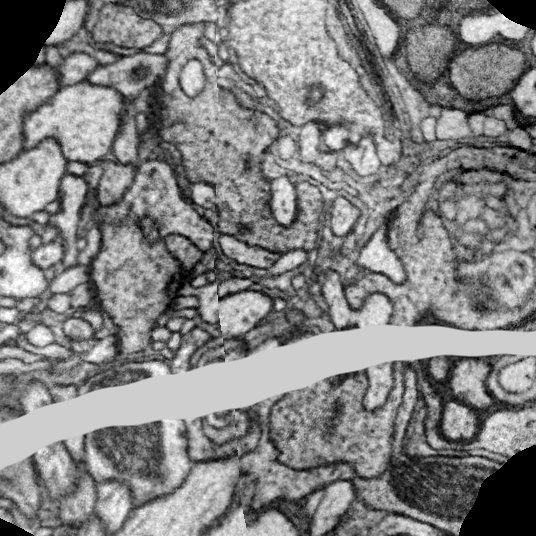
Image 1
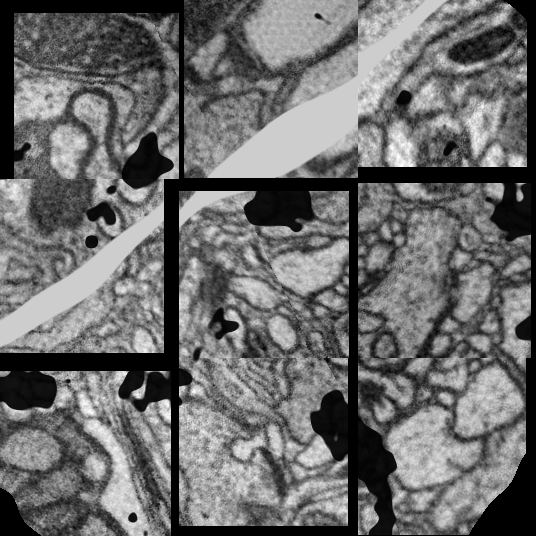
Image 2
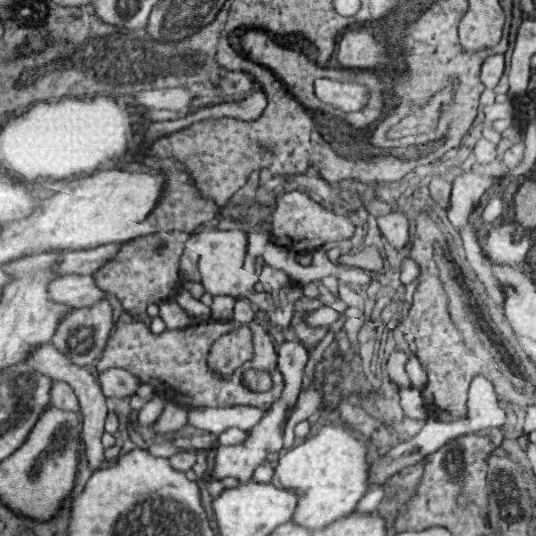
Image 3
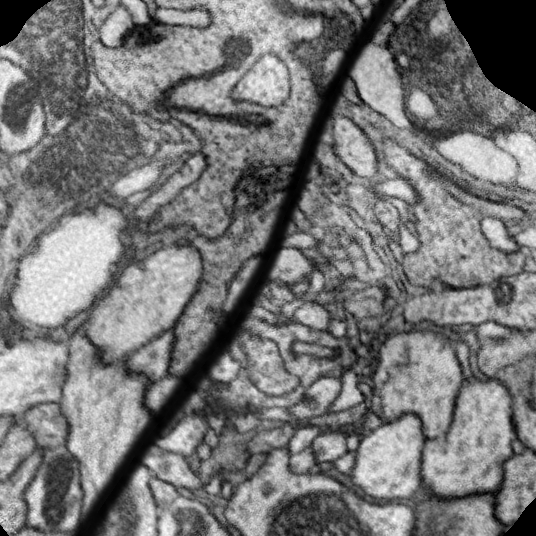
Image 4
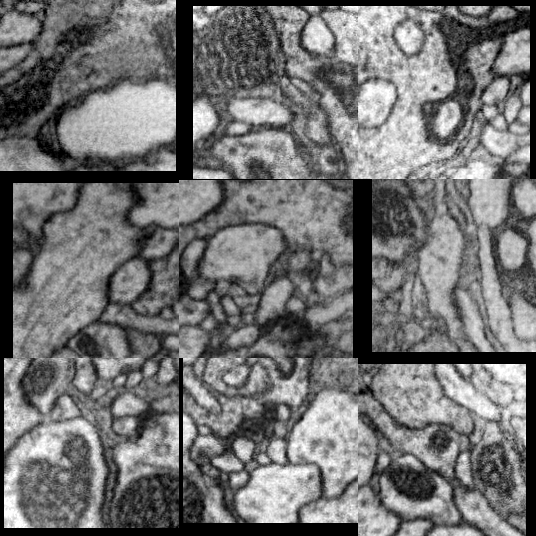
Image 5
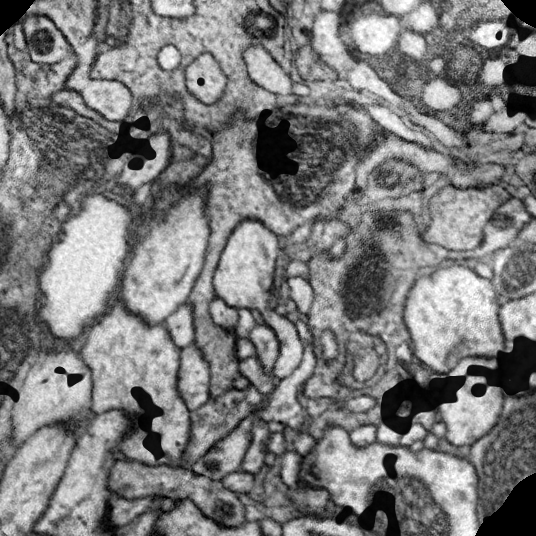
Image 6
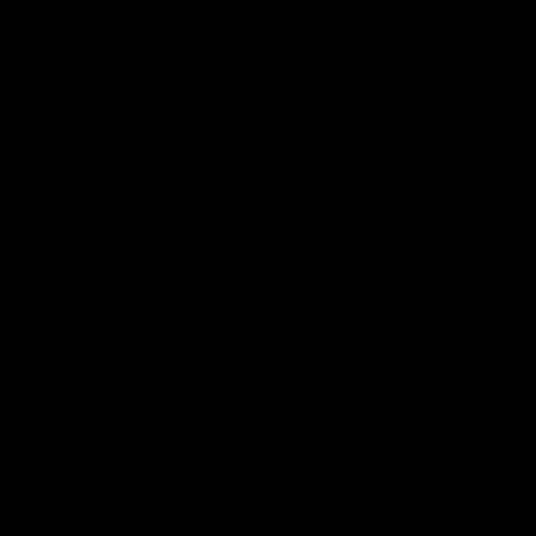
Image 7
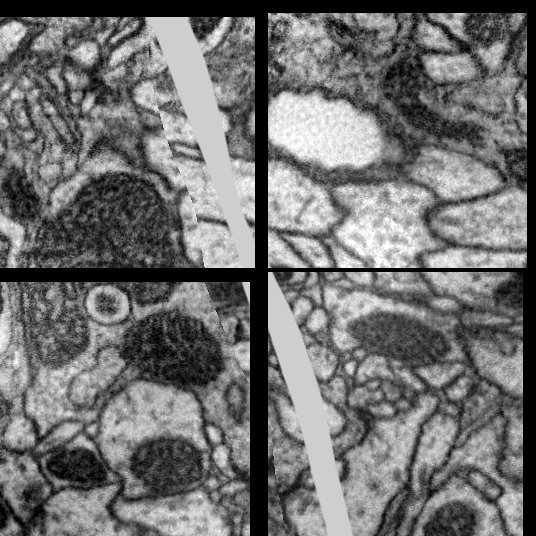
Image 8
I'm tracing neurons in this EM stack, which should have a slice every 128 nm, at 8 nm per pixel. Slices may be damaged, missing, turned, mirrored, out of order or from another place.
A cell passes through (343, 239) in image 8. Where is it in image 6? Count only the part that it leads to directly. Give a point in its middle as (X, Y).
(135, 366)

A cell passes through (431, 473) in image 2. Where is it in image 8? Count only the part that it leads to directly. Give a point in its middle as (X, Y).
(150, 433)

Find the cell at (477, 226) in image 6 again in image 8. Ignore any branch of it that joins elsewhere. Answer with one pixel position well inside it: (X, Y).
(88, 386)

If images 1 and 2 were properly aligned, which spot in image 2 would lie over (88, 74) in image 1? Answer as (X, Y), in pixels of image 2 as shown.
(431, 492)

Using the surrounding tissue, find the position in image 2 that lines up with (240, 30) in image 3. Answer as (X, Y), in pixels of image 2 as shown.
(88, 100)

